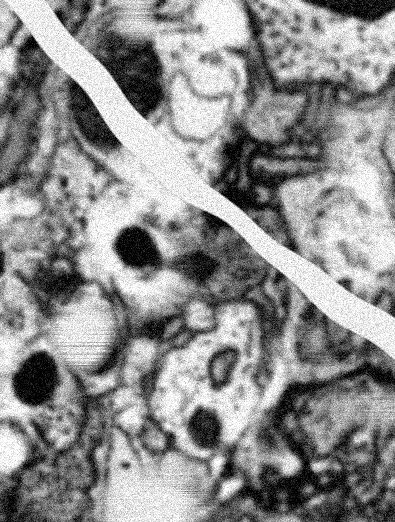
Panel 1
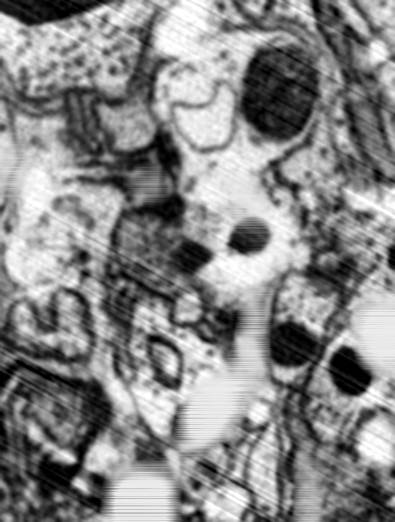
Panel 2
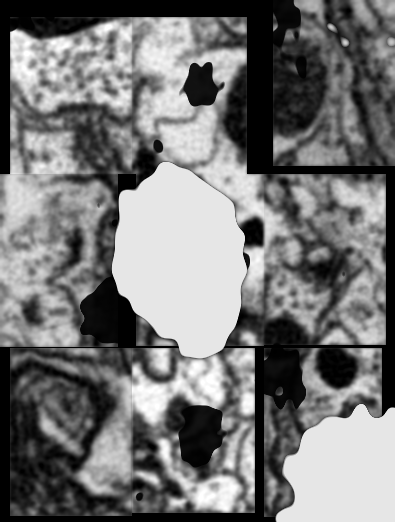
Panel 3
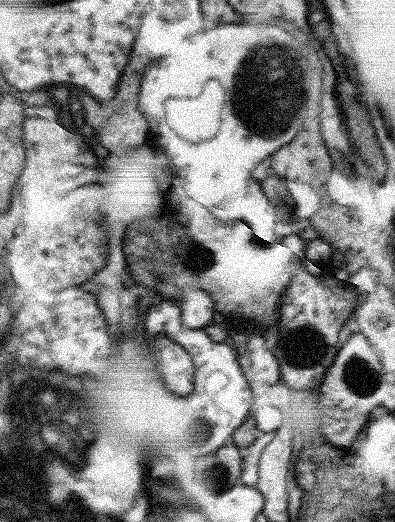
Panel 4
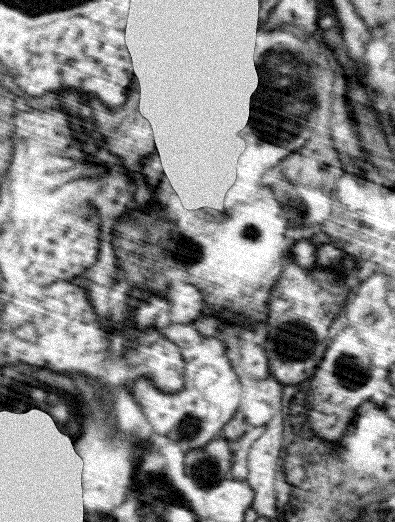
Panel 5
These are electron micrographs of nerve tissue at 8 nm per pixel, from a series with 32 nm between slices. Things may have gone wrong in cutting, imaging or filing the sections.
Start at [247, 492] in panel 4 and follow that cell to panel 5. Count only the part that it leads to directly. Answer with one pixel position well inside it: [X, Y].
[227, 503]

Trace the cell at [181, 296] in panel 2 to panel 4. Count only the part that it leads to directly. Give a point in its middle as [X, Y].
[197, 306]

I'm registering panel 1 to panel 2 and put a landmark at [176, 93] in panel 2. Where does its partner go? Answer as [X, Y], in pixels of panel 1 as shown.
[226, 85]

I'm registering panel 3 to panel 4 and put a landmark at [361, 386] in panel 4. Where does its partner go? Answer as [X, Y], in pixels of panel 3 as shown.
[336, 375]

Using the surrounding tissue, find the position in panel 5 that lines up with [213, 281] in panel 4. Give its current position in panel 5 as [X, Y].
[202, 276]

